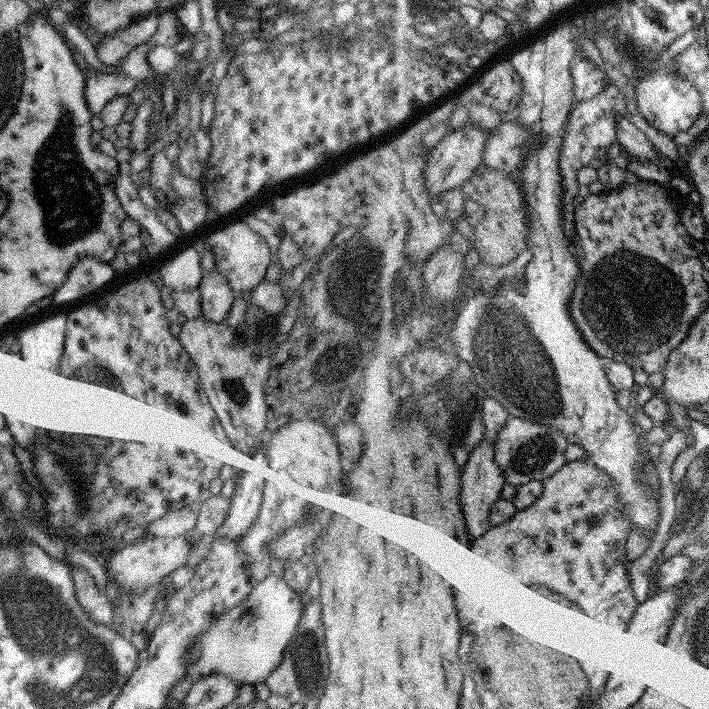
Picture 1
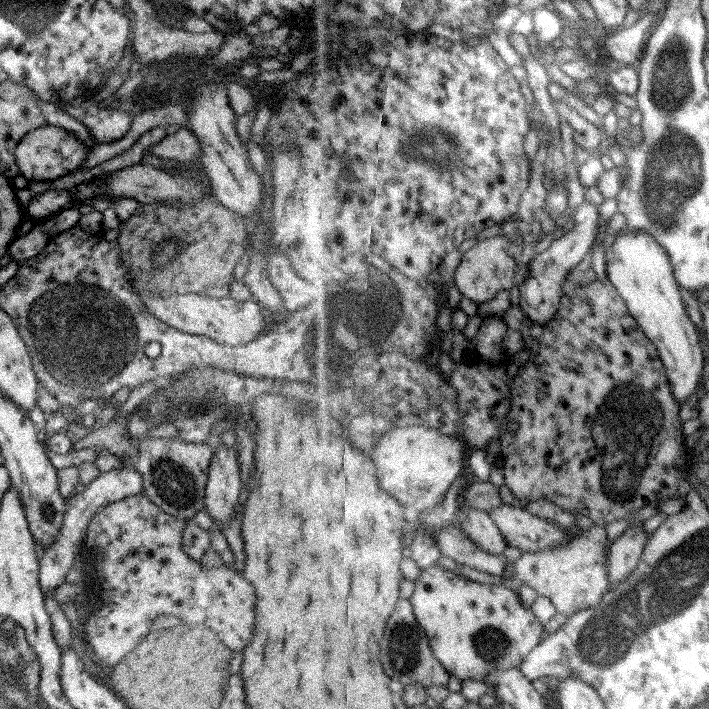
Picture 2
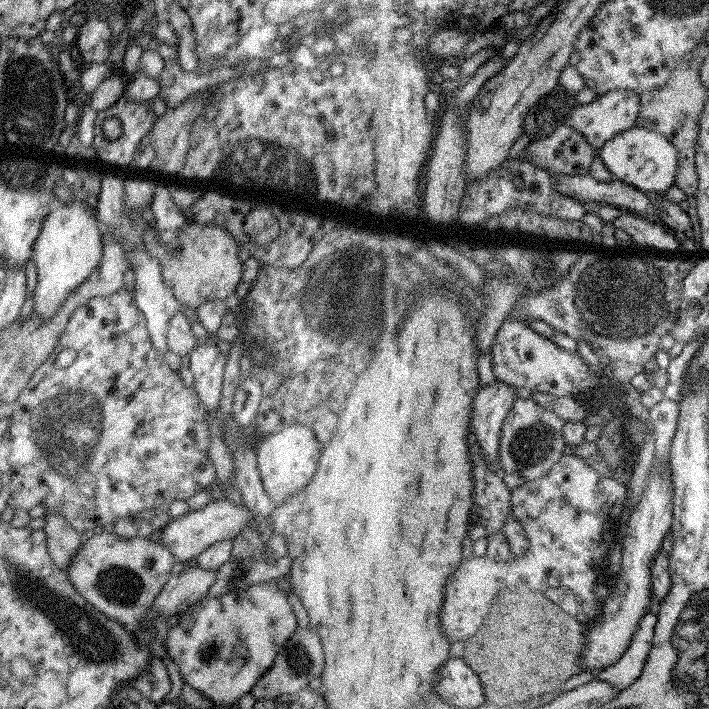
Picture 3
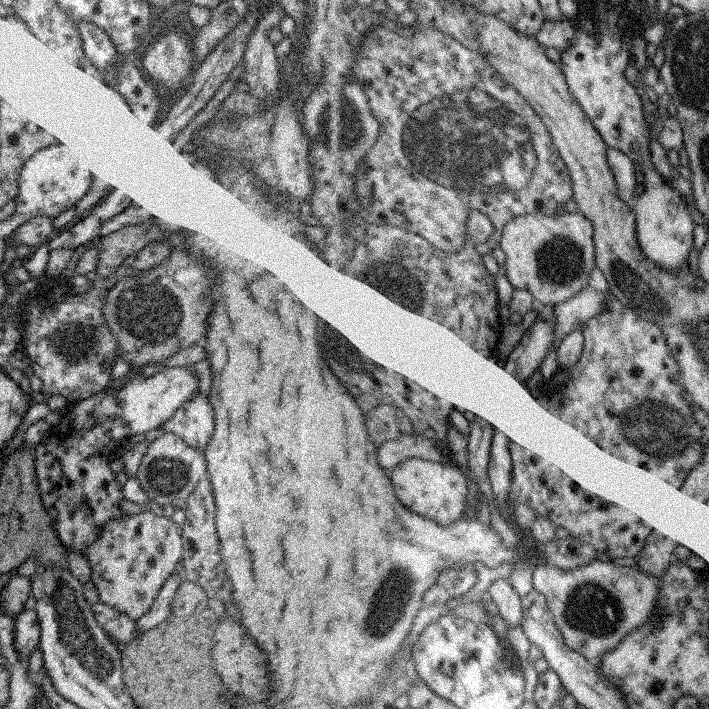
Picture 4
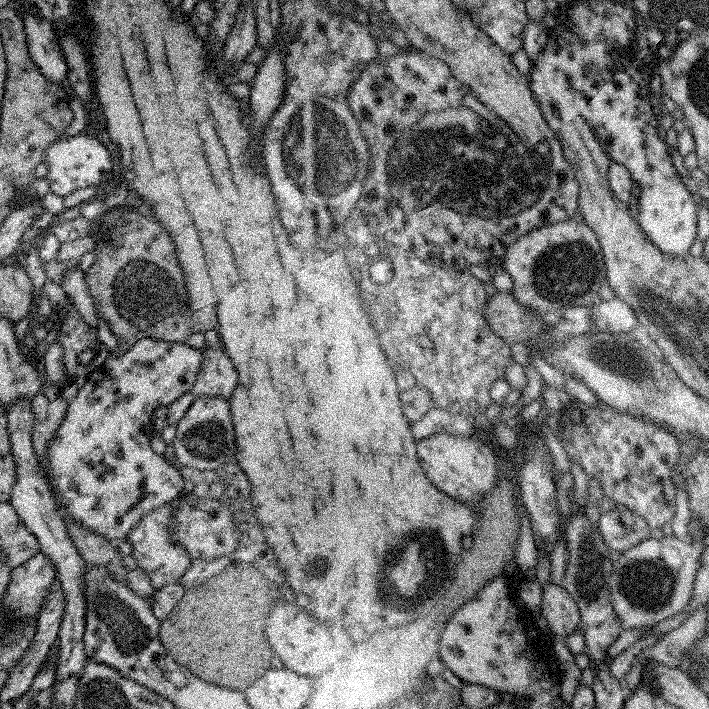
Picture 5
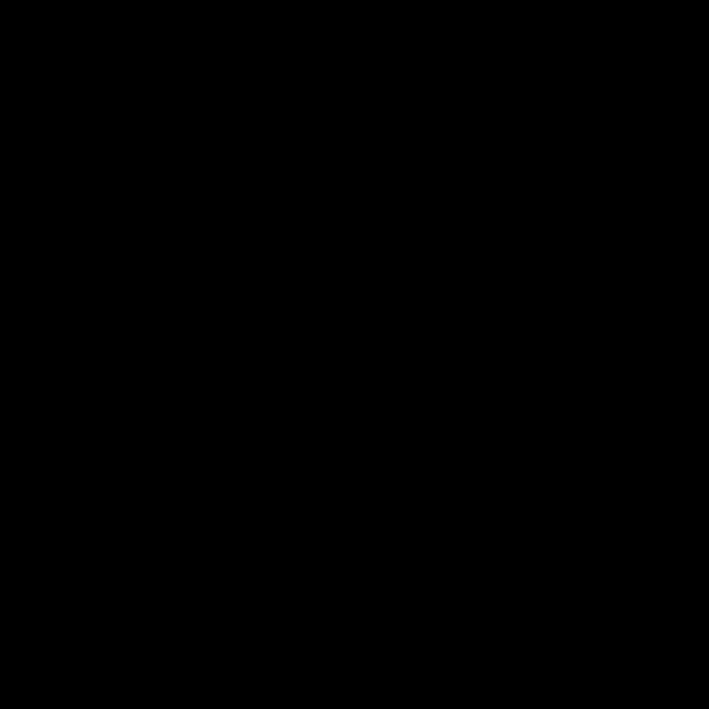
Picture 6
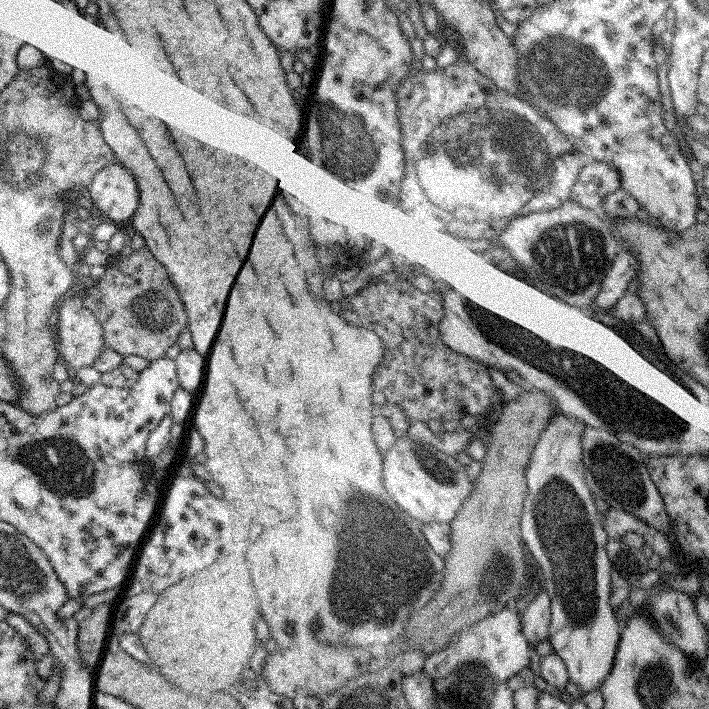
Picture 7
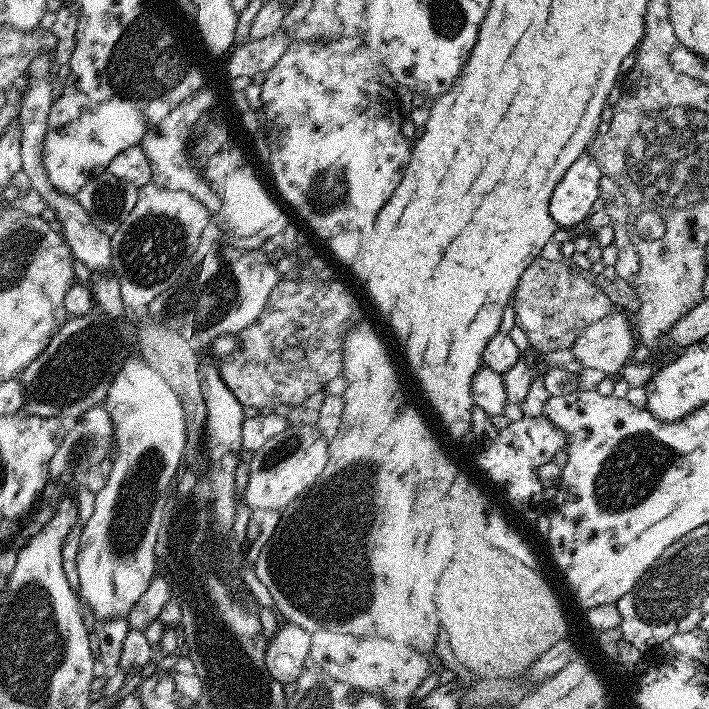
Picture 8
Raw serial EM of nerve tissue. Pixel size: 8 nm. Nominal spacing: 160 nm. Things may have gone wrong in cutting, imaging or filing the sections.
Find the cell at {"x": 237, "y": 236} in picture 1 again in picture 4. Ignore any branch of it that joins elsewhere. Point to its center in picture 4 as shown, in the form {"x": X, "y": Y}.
{"x": 553, "y": 257}

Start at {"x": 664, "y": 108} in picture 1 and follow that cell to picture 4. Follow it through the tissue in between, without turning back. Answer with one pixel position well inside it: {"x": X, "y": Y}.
{"x": 52, "y": 180}

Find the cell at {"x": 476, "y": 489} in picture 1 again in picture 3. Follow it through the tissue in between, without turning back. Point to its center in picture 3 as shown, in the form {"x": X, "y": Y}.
{"x": 494, "y": 402}

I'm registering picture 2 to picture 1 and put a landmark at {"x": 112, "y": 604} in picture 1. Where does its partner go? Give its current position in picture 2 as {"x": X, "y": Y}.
{"x": 584, "y": 580}

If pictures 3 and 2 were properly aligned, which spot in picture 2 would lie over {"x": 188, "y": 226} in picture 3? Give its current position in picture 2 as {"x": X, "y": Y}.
{"x": 523, "y": 232}

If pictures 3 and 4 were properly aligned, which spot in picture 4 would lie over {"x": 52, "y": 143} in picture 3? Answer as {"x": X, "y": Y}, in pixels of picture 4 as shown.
{"x": 667, "y": 100}

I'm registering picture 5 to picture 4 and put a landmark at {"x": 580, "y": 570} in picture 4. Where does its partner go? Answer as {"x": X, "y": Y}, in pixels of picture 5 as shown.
{"x": 606, "y": 544}

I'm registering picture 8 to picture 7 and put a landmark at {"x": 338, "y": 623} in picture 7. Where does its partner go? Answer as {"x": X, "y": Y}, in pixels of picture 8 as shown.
{"x": 367, "y": 614}

